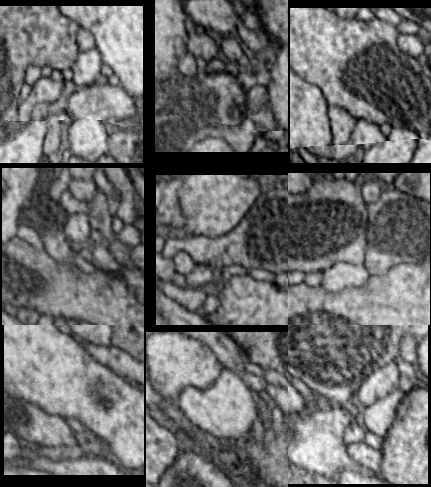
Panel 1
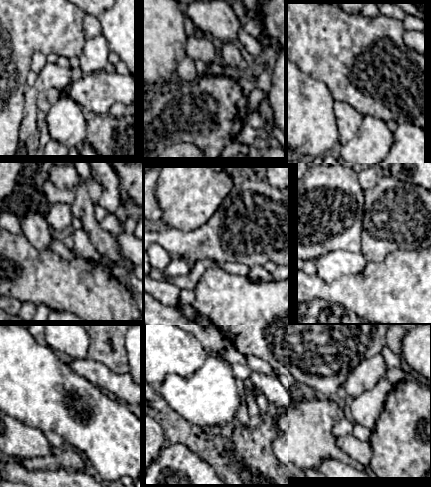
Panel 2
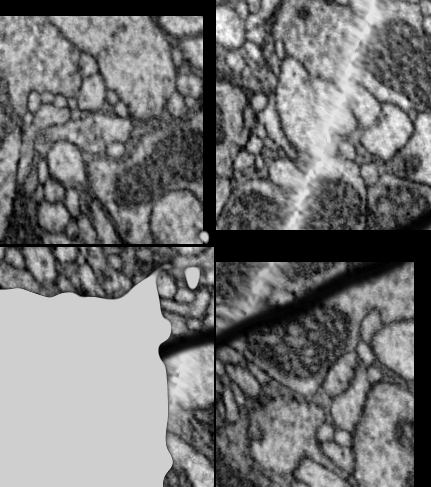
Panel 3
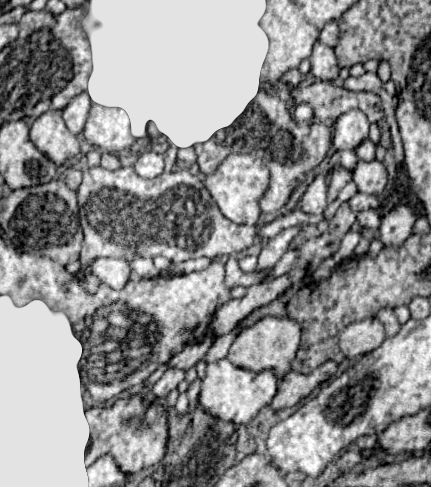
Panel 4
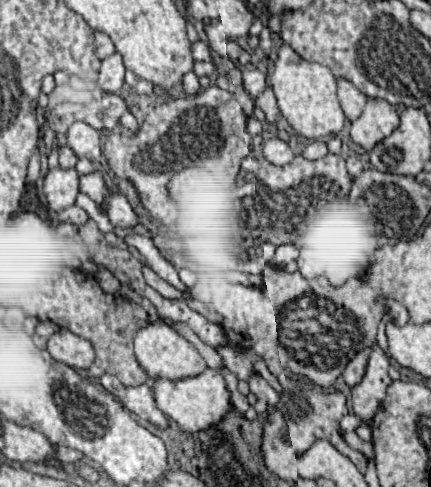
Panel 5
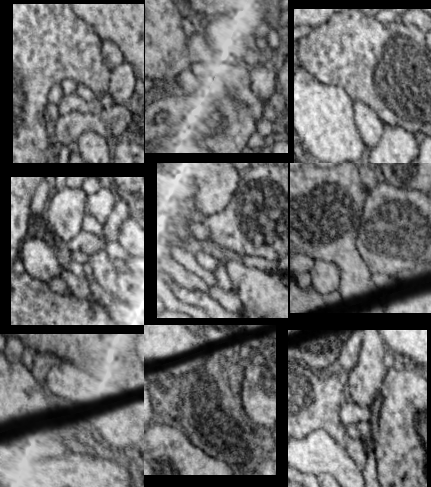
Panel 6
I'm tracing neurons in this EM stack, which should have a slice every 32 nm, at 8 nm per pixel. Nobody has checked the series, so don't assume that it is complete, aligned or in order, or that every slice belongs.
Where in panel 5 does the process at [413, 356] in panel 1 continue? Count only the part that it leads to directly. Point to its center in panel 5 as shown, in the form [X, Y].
[399, 312]

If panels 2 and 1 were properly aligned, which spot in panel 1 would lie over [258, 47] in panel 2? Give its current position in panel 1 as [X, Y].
[258, 42]

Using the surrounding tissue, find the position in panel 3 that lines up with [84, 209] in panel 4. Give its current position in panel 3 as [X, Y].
[360, 205]

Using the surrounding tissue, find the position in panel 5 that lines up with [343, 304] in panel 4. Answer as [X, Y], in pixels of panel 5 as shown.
[90, 316]

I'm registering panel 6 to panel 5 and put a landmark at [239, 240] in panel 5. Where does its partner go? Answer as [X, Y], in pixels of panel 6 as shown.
[255, 223]

